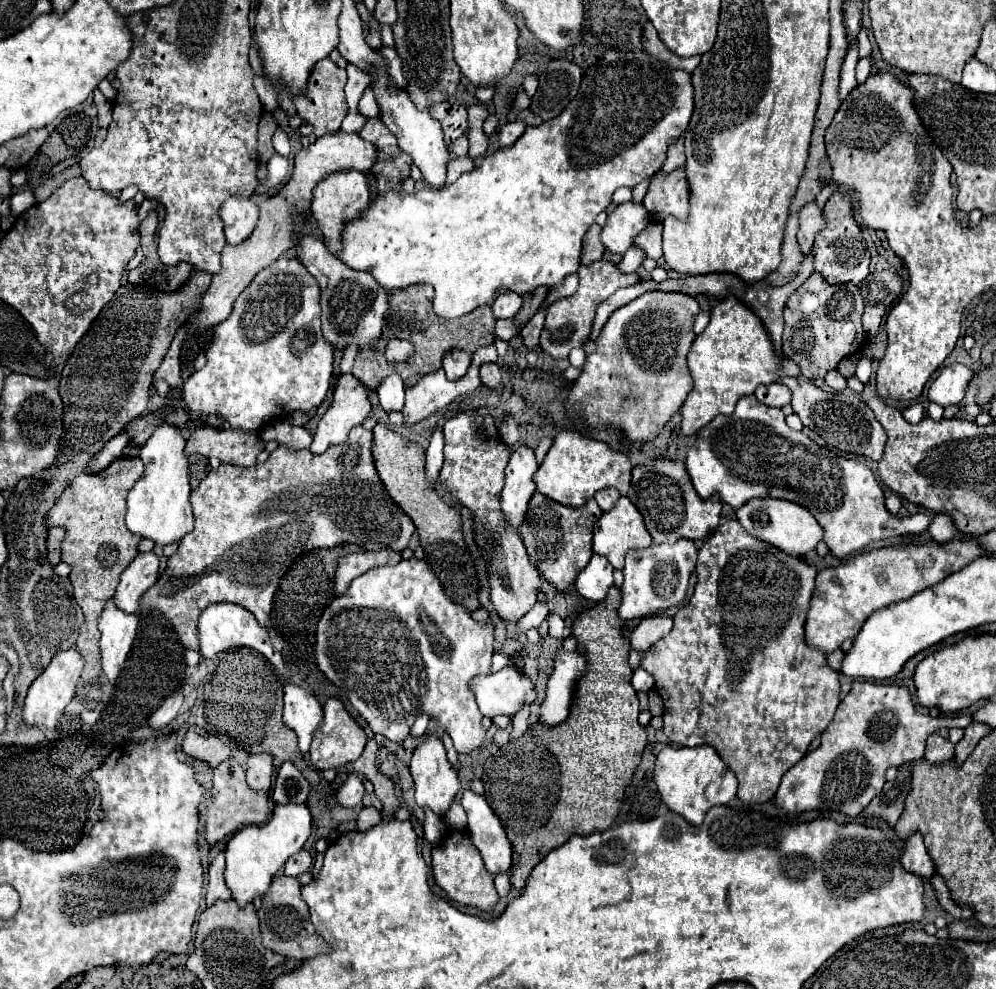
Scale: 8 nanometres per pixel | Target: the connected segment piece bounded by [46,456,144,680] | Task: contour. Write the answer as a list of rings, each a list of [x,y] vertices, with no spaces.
[[[118,458],[114,460],[106,470],[96,472],[96,474],[80,474],[72,480],[72,484],[64,490],[64,494],[58,498],[58,502],[50,508],[46,524],[48,526],[62,526],[66,528],[66,538],[62,542],[62,560],[72,566],[70,582],[74,586],[74,600],[76,604],[84,610],[84,624],[80,626],[80,636],[76,640],[76,650],[84,658],[84,670],[82,670],[82,680],[92,680],[100,674],[100,630],[98,630],[98,616],[102,614],[106,602],[112,598],[120,574],[132,562],[132,558],[138,554],[138,542],[142,538],[136,538],[136,534],[128,534],[128,528],[124,526],[124,510],[126,510],[126,494],[134,486],[136,478],[142,476],[142,460],[136,458]]]

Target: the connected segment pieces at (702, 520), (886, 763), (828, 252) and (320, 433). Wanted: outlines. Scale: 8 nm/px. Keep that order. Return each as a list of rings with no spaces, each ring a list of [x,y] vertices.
[[[656,460],[646,466],[636,466],[632,470],[632,486],[628,490],[628,498],[644,516],[646,528],[656,544],[660,542],[674,544],[680,538],[704,540],[720,524],[720,510],[722,510],[720,498],[712,496],[708,500],[702,500],[690,482],[684,462]]]
[[[856,680],[846,698],[838,704],[836,714],[828,728],[822,732],[822,742],[816,750],[808,752],[796,766],[792,766],[776,792],[776,802],[786,812],[804,812],[804,810],[820,810],[820,812],[842,812],[846,816],[858,816],[870,800],[880,794],[886,778],[886,770],[890,766],[900,766],[902,762],[916,762],[924,754],[926,738],[940,728],[966,728],[970,724],[970,716],[940,716],[932,718],[916,710],[908,688],[894,684],[880,684],[868,680]]]
[[[836,192],[824,206],[826,210],[826,228],[818,234],[812,254],[814,254],[814,270],[820,272],[830,284],[860,284],[868,276],[870,266],[870,250],[862,236],[858,222],[854,220],[854,198],[848,192]]]
[[[340,374],[332,394],[332,404],[320,418],[310,444],[312,454],[322,454],[348,438],[348,432],[362,424],[370,414],[366,386],[352,374]]]

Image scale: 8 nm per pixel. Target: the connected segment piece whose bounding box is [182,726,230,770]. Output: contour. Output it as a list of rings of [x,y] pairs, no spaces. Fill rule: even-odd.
[[[200,726],[188,728],[188,732],[184,736],[184,742],[182,742],[182,750],[188,756],[206,762],[210,770],[214,770],[220,762],[230,758],[230,748],[226,744],[218,742],[216,736],[208,734]]]

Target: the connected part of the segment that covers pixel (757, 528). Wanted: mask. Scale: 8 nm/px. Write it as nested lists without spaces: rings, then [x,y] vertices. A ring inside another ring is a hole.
[[[752,498],[736,510],[736,518],[752,536],[770,542],[772,546],[784,550],[786,554],[806,556],[822,540],[822,528],[816,522],[816,518],[810,514],[808,508],[796,502],[780,498]]]

